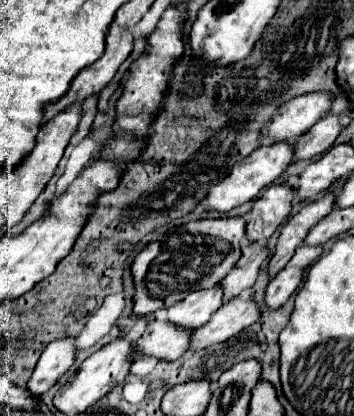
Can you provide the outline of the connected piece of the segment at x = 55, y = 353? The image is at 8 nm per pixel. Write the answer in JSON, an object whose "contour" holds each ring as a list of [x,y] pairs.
{"contour":[[[62,338],[52,342],[40,356],[30,380],[26,382],[26,390],[32,396],[42,396],[48,392],[58,378],[72,366],[76,356],[74,338]]]}

